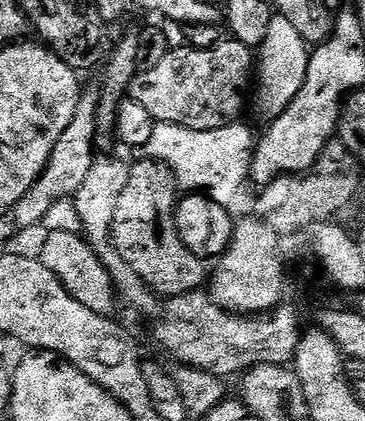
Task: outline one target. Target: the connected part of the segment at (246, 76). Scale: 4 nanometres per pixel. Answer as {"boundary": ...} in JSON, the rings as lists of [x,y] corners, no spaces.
{"boundary":[[[220,39],[211,48],[172,47],[157,66],[141,72],[127,88],[133,102],[141,102],[156,124],[180,124],[189,130],[221,130],[236,123],[249,104],[256,57],[240,40]]]}

